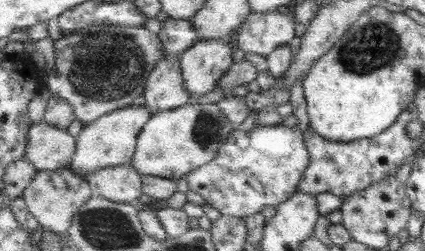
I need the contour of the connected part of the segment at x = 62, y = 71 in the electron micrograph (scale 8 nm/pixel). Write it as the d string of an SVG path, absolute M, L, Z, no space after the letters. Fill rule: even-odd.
M100 24L79 29L56 41L57 64L46 78L46 86L56 97L69 101L84 125L106 114L132 106L144 95L156 65L166 58L167 47L157 33L146 26Z

